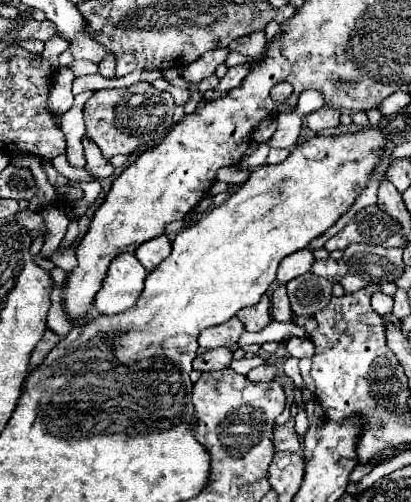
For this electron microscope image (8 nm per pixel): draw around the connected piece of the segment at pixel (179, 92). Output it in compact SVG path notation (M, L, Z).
M169 85L166 91L172 94L178 106L184 106L190 99L190 93L184 88Z

